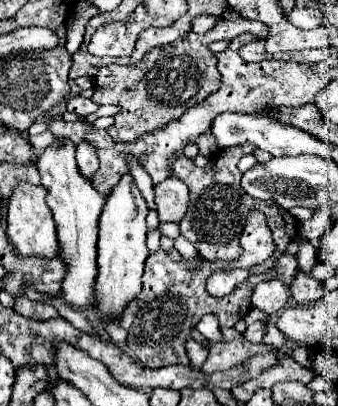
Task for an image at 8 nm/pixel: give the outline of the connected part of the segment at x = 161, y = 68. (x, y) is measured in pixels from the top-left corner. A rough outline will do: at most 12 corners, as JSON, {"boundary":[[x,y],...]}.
{"boundary":[[218,20],[136,64],[96,76],[96,104],[122,106],[108,134],[132,142],[220,88],[214,40],[268,36]]}

